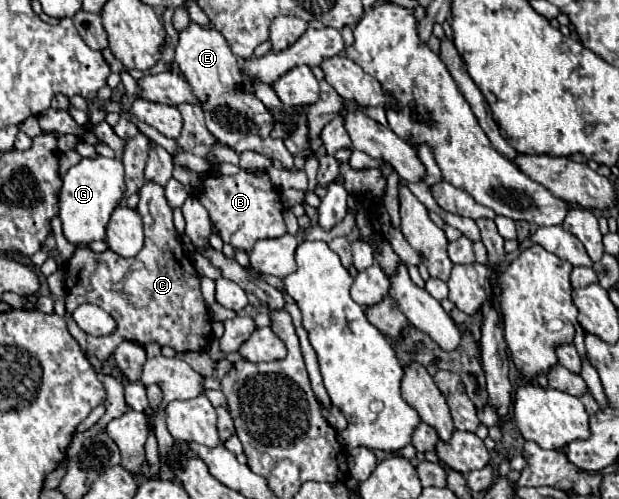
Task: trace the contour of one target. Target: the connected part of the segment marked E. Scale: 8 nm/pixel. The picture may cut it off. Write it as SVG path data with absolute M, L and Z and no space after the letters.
M189 24L189 28L179 34L175 64L183 72L197 100L201 100L205 126L217 142L227 144L239 154L245 150L255 150L267 158L279 160L287 170L293 168L293 156L287 152L283 140L271 136L271 114L267 112L263 102L255 98L255 94L243 88L245 76L239 68L239 62L231 52L227 40L217 30L205 30L199 28L199 24Z

